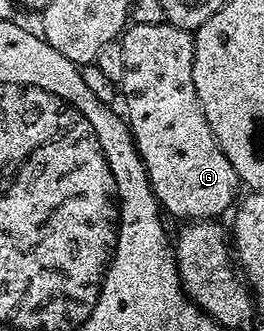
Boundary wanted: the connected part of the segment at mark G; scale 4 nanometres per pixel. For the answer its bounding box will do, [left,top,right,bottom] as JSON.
[118,21,242,221]

